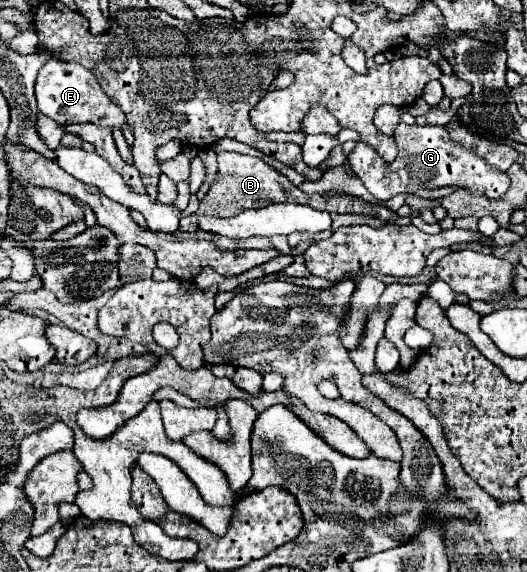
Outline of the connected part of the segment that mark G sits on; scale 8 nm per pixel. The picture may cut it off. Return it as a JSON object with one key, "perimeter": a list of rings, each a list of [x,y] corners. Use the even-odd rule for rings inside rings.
{"perimeter":[[[401,123],[393,137],[399,153],[391,163],[385,163],[381,155],[367,143],[357,143],[357,147],[349,153],[349,165],[353,173],[363,181],[367,191],[381,203],[399,193],[415,193],[419,189],[441,189],[447,185],[461,187],[473,195],[501,199],[511,185],[505,171],[489,165],[475,151],[453,143],[447,127],[441,125],[419,127]]]}

